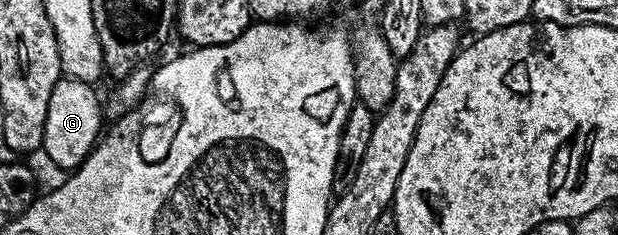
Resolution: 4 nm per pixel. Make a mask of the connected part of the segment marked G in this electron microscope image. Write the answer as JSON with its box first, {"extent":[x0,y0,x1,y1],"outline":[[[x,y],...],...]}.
{"extent":[42,76,104,172],"outline":[[[64,76],[58,80],[56,87],[52,90],[51,99],[48,102],[48,119],[45,121],[42,152],[54,165],[66,170],[65,172],[77,169],[78,165],[90,154],[101,135],[100,124],[104,122],[104,110],[101,99],[98,100],[94,89],[96,88],[91,83]]]}

